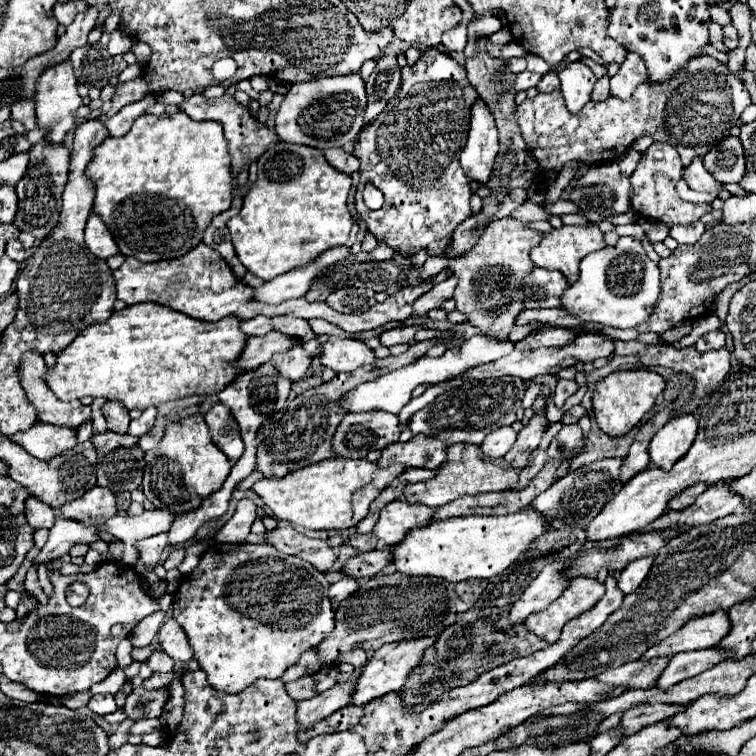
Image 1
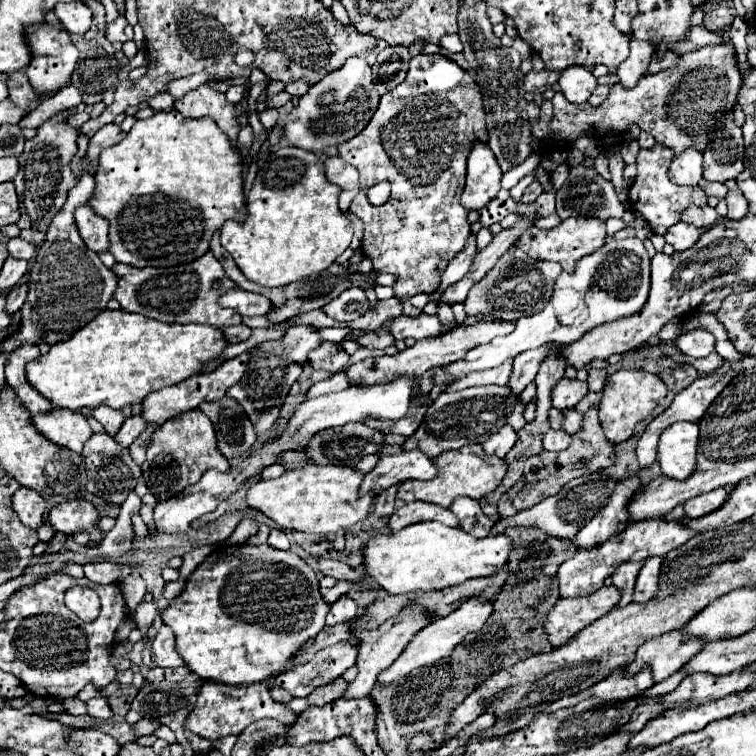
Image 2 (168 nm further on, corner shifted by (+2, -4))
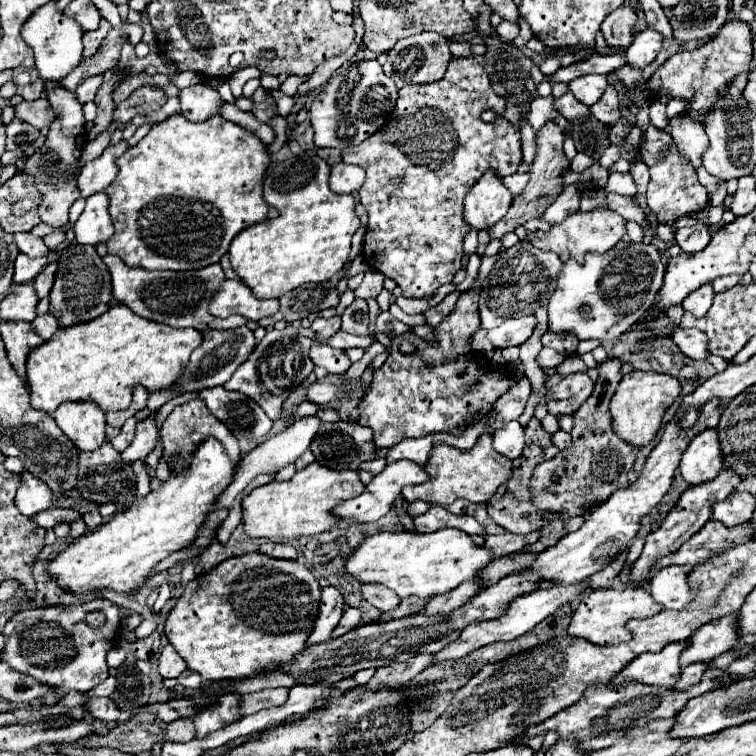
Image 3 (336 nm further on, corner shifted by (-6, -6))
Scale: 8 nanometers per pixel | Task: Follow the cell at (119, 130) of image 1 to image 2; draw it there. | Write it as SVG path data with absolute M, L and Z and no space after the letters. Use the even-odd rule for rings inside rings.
M113 122L105 124L103 128L99 128L95 132L95 136L91 136L89 148L87 148L87 156L89 156L89 160L93 160L93 172L97 168L97 160L99 160L101 150L107 148L107 146L113 146L113 144L121 142L123 136L125 136L125 132L117 124L113 124Z

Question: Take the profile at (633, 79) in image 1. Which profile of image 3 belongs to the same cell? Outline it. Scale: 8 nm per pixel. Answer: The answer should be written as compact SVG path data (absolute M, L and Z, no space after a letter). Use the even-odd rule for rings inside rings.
M647 26L643 32L635 34L631 46L627 48L627 58L633 68L645 68L655 60L661 46L663 46L663 36Z

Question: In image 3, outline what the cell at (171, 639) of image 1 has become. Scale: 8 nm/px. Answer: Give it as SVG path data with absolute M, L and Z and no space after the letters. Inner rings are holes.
M167 644L159 656L159 674L163 678L177 678L185 670L187 670L187 666L185 666L183 658L173 650L171 644Z

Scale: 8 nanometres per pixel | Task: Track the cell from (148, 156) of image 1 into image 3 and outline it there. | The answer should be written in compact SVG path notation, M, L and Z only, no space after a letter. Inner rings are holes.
M181 114L177 116L171 116L167 118L165 122L161 124L155 124L149 134L133 148L129 148L119 160L117 160L117 166L119 166L119 174L117 178L109 184L109 188L105 190L111 198L111 206L109 206L109 212L111 212L111 218L113 218L113 226L115 226L115 234L113 238L109 238L107 246L109 246L109 254L115 254L119 256L123 262L127 262L127 266L131 268L143 268L143 270L201 270L205 266L211 266L211 264L217 264L229 250L229 244L231 240L247 226L253 226L253 224L259 224L259 222L265 222L269 218L269 204L263 200L263 176L265 176L265 170L269 168L269 152L265 148L265 144L249 130L233 124L233 122L227 122L221 114L215 114L211 116L209 120L205 122L189 122L187 118L183 118Z

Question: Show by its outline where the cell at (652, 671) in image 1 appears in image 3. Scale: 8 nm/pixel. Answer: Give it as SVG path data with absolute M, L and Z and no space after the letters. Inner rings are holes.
M729 614L719 618L717 622L709 622L697 630L691 638L689 650L681 654L681 666L699 662L699 660L713 660L723 652L733 650L739 642L739 628L737 628L737 614Z

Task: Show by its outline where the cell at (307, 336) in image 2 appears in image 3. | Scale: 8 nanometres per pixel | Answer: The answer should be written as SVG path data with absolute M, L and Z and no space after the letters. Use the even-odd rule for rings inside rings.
M331 316L331 318L317 318L313 324L311 324L313 330L317 330L317 338L315 342L321 344L321 342L327 342L335 332L339 332L341 328L341 316Z

